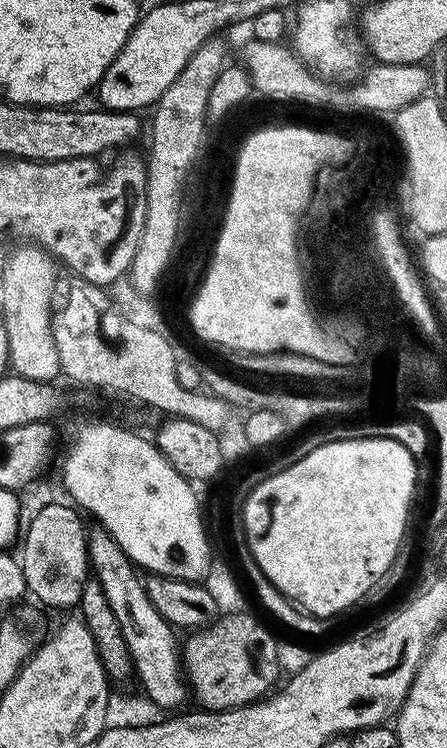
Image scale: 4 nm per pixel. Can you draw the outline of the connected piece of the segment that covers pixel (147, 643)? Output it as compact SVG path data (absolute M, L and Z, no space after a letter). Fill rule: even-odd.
M96 526L93 529L88 532L90 570L94 578L101 584L106 593L106 599L110 602L115 617L118 618L122 637L125 638L128 647L131 671L136 671L136 676L140 679L141 686L144 687L140 687L143 695L152 699L160 708L183 709L187 705L184 703L190 700L190 688L186 683L182 648L178 640L176 644L177 633L171 624L164 621L162 614L158 614L158 610L154 610L154 602L150 602L148 589L141 573L118 546L118 542L114 542L114 538L105 528Z

